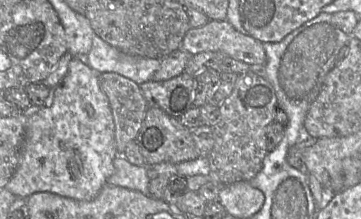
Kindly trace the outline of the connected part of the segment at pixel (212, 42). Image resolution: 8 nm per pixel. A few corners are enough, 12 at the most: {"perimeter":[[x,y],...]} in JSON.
{"perimeter":[[226,20],[190,28],[181,49],[265,65],[263,43]]}

